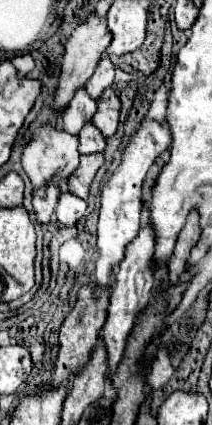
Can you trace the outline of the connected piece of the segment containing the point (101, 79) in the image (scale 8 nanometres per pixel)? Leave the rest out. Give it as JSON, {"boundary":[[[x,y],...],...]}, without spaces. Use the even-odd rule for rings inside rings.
{"boundary":[[[102,57],[102,61],[98,63],[98,69],[86,81],[86,91],[90,93],[92,99],[100,99],[102,91],[108,89],[112,85],[112,81],[114,81],[114,65],[112,65],[110,57]]]}

